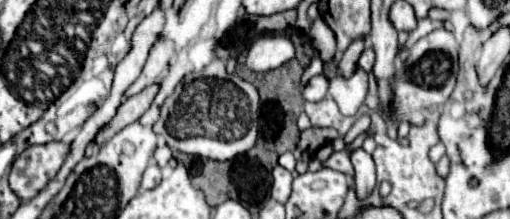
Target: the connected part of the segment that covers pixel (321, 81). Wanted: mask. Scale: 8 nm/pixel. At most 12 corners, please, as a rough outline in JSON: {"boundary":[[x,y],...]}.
{"boundary":[[316,75],[302,95],[306,101],[320,101],[328,91],[328,79]]}

